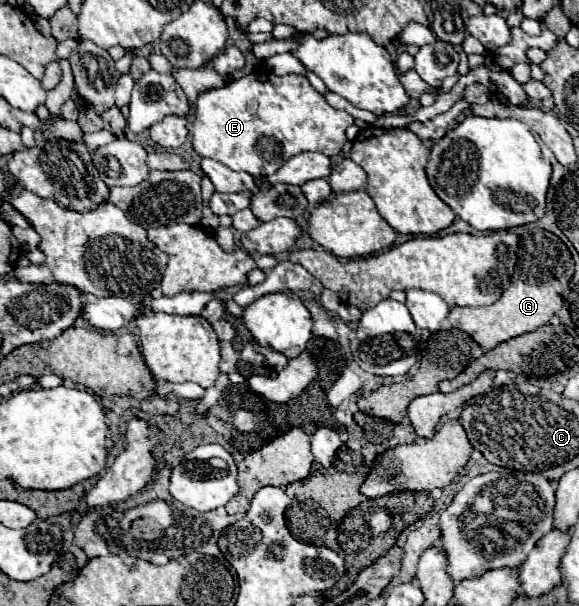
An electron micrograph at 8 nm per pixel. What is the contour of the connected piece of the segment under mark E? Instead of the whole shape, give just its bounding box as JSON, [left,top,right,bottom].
[192,70,354,178]

